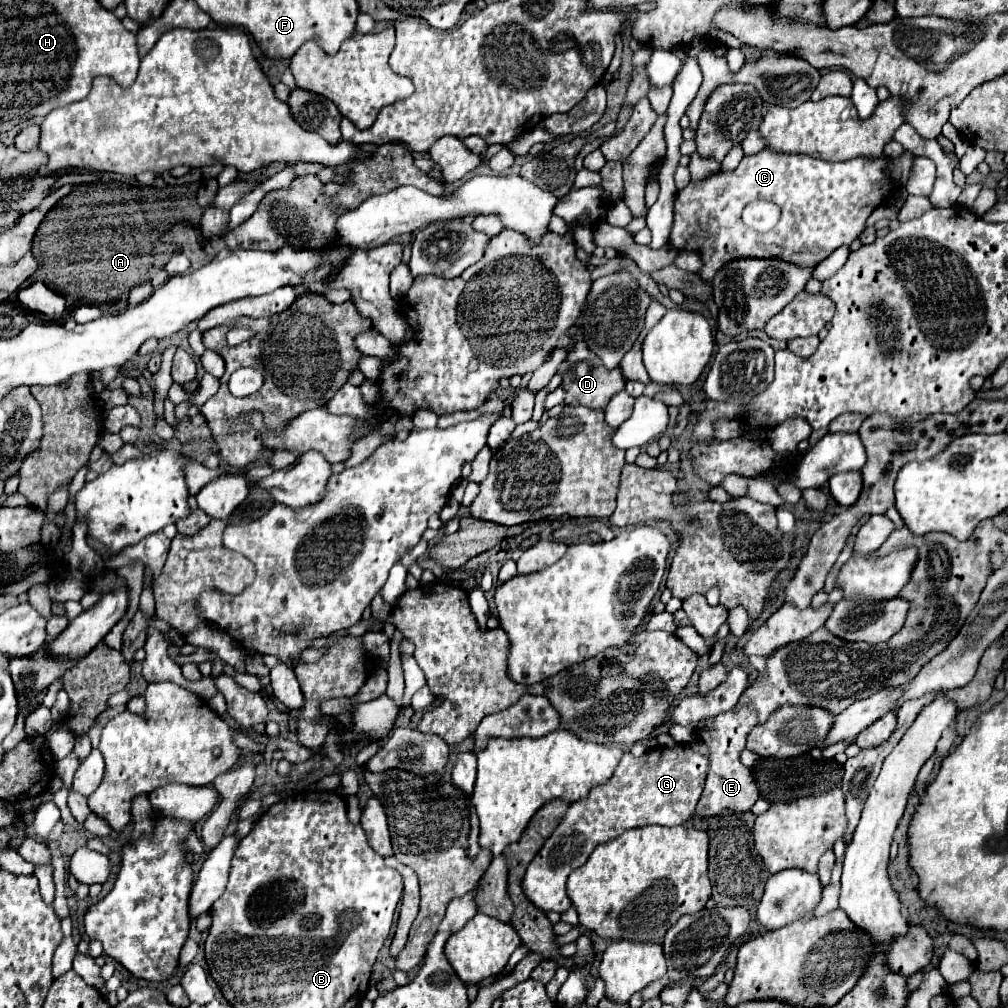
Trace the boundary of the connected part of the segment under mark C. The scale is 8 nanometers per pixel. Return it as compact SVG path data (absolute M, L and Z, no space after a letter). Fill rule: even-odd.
M762 149L756 155L744 157L740 165L730 173L714 173L698 183L688 183L684 189L676 193L674 201L674 225L670 233L670 245L676 249L700 251L704 259L704 267L700 277L704 281L712 281L714 273L728 263L732 257L782 257L792 259L792 263L806 265L806 263L820 263L826 259L834 249L840 245L850 245L862 231L868 215L884 201L892 201L896 195L894 185L882 171L886 159L852 159L844 163L830 163L820 161L808 155L782 155L770 149ZM756 199L766 199L776 203L782 209L782 217L778 225L768 233L756 233L746 229L740 221L742 209Z

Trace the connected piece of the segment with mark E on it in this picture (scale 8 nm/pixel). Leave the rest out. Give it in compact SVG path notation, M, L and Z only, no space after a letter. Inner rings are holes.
M728 711L722 715L716 715L714 719L706 719L696 727L696 735L700 741L704 741L710 749L710 771L706 777L704 793L696 805L698 815L718 815L722 809L734 809L734 811L748 811L758 801L758 787L752 779L752 773L748 767L740 763L740 753L746 747L746 737L752 727L756 727L754 715L750 711Z

